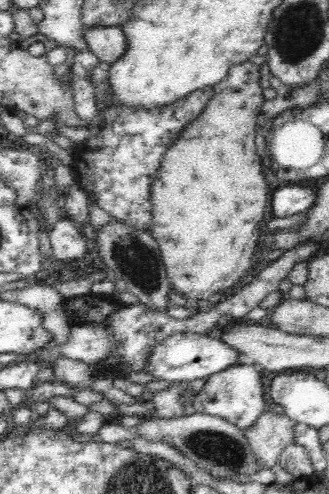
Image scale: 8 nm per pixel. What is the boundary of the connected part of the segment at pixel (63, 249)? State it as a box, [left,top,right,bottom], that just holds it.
[49,217,86,260]

